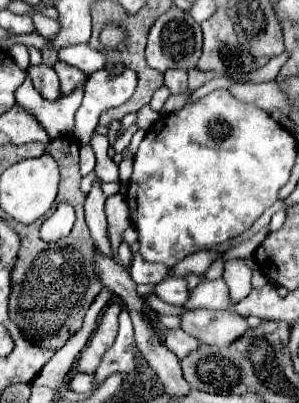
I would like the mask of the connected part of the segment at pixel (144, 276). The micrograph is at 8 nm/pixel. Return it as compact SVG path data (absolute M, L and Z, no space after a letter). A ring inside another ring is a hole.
M133 243L131 245L131 251L133 251L133 263L131 263L131 269L129 269L129 275L133 277L135 283L159 283L167 277L167 267L161 265L161 263L149 263L141 257L139 253L139 245Z

